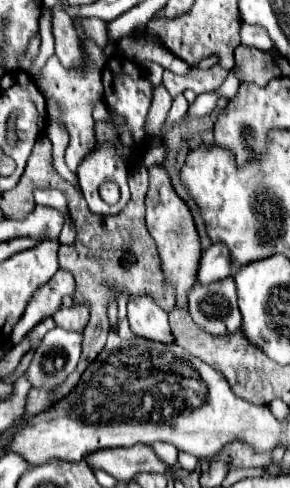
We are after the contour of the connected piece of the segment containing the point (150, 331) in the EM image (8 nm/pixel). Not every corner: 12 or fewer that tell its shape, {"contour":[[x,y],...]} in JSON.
{"contour":[[151,294],[131,296],[127,318],[137,336],[171,344],[167,312]]}

